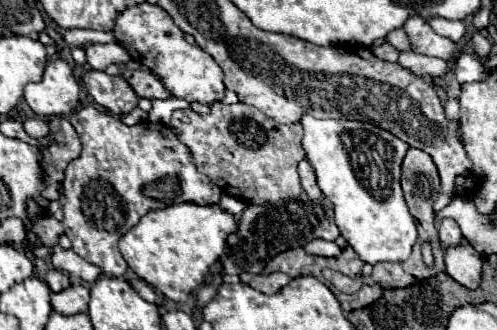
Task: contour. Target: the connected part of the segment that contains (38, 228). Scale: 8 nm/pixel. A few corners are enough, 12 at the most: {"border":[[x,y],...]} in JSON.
{"border":[[41,216],[33,224],[33,234],[47,248],[57,244],[65,230],[51,216]]}

